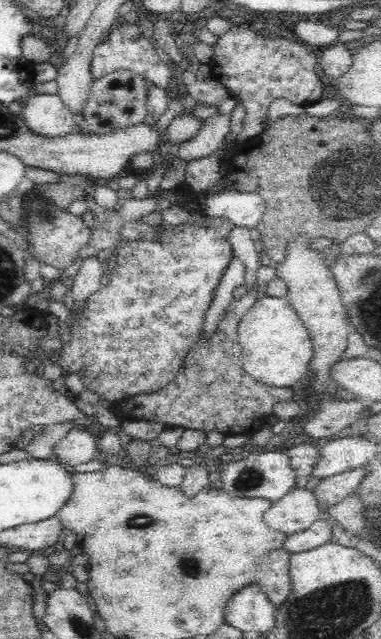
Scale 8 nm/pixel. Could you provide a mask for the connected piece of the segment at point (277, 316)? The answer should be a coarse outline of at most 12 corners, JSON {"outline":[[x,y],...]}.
{"outline":[[261,296],[237,326],[245,370],[291,387],[313,345],[286,298]]}

